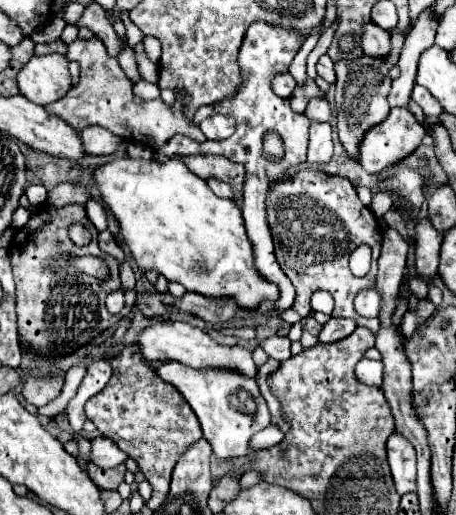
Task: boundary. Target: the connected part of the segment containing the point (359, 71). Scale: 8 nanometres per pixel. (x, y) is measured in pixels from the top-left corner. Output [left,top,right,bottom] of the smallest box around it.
[336,29,410,163]

